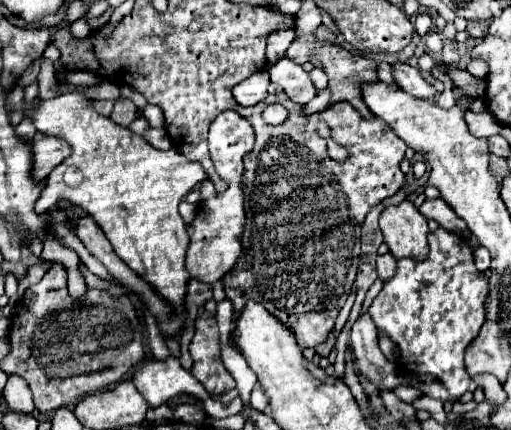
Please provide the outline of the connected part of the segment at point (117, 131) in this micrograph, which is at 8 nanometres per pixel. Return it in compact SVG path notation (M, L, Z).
M76 91L40 101L36 111L28 105L26 115L34 117L40 133L68 141L72 147L72 155L48 175L48 185L36 201L36 211L48 211L62 199L82 207L108 235L120 259L170 301L176 313L182 313L190 275L184 271L188 233L178 213L178 203L194 185L206 179L204 169L184 159L180 151L154 149L128 127L98 115L88 105L88 99Z

